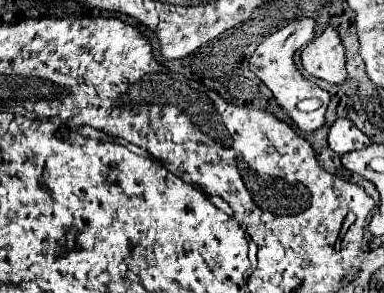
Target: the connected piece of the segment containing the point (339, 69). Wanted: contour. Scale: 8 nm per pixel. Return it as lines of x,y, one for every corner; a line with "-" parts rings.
327,27
319,37
315,37
301,53
301,63
313,77
325,79
327,83
343,83
347,79
345,71
345,47
339,39
337,29

